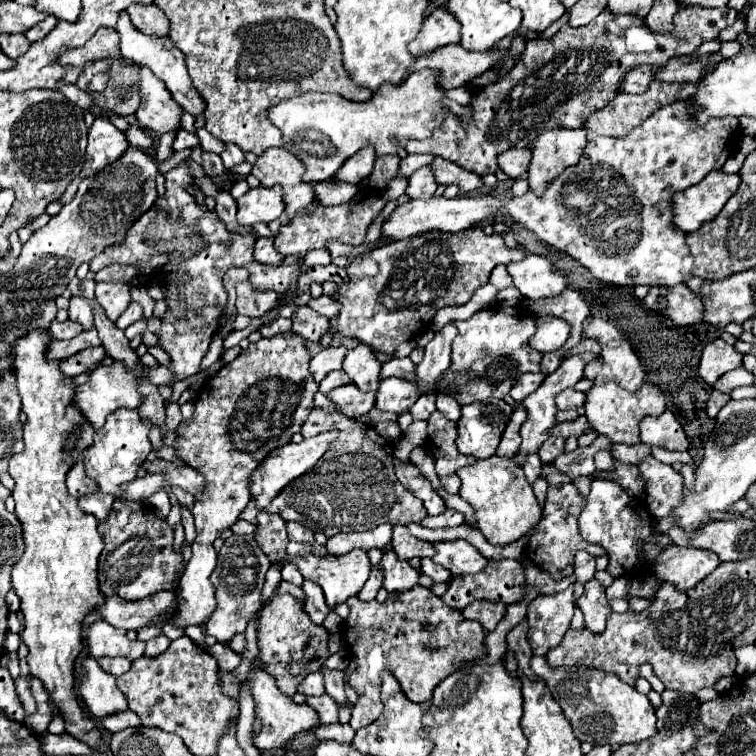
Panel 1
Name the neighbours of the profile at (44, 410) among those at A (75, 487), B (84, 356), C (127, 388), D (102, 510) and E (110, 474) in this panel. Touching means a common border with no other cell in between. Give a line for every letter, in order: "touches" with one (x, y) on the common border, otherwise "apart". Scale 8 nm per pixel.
A: touches (65, 480)
B: touches (63, 371)
C: touches (82, 411)
D: touches (85, 511)
E: touches (89, 446)

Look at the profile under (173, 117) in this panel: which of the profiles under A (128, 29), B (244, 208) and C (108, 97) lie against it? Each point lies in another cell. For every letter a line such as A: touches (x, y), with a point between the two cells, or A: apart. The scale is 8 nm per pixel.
A: touches (165, 86)
B: apart
C: touches (139, 90)

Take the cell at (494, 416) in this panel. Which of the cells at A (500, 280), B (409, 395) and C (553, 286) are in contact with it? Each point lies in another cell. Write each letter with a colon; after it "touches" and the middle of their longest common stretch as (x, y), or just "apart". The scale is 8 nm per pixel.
A: apart
B: apart
C: apart

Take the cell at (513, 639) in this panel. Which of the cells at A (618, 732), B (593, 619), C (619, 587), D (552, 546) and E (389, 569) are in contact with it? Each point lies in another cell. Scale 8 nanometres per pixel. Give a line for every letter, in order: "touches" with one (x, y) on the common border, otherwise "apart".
A: touches (531, 668)
B: apart
C: apart
D: apart
E: apart

